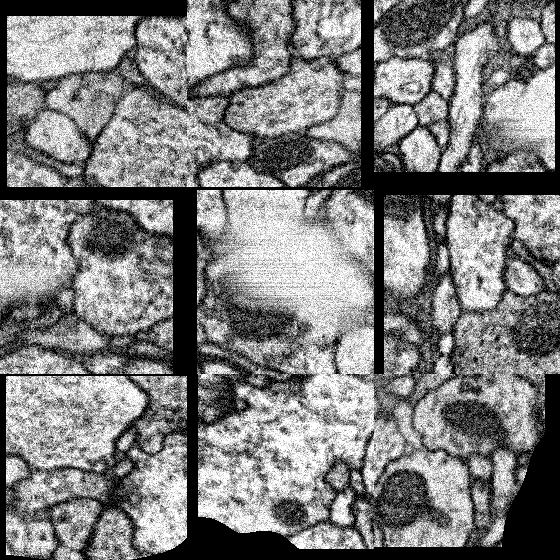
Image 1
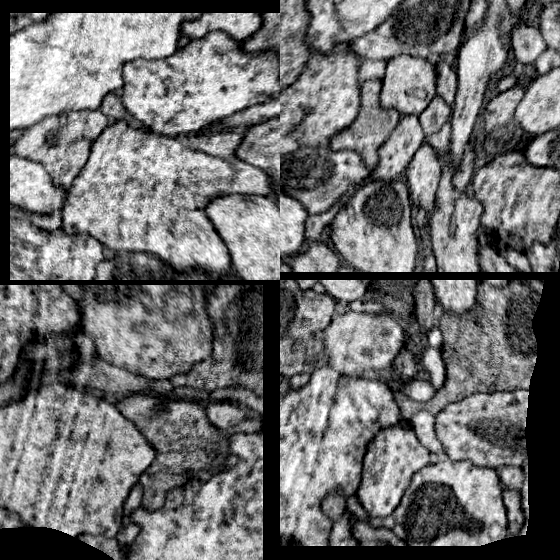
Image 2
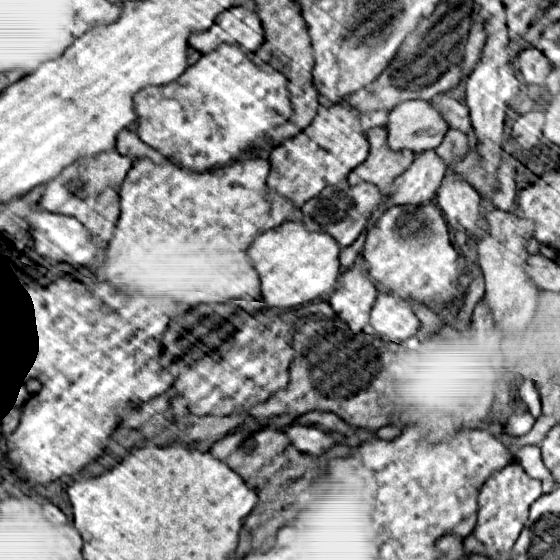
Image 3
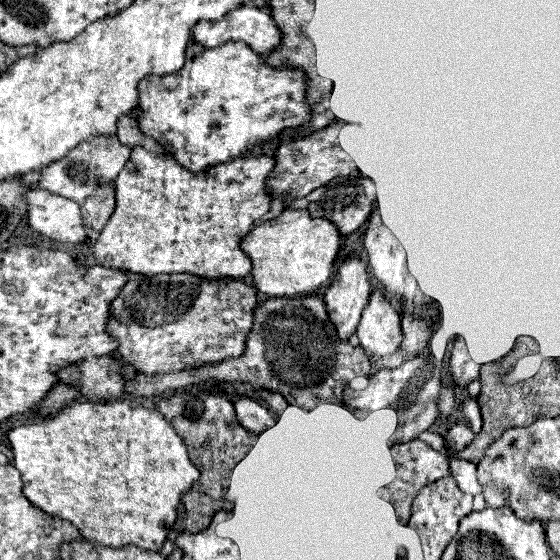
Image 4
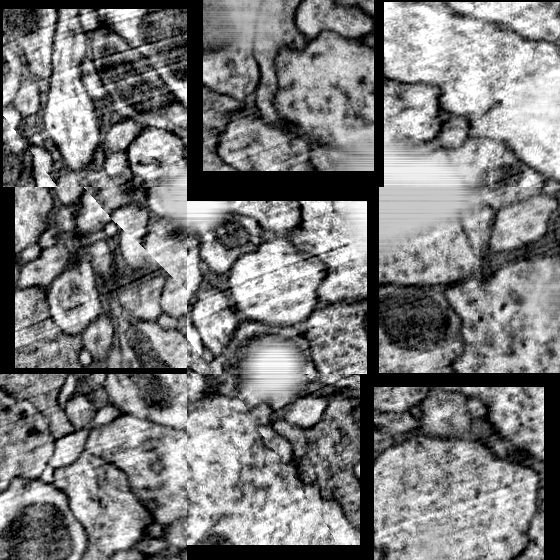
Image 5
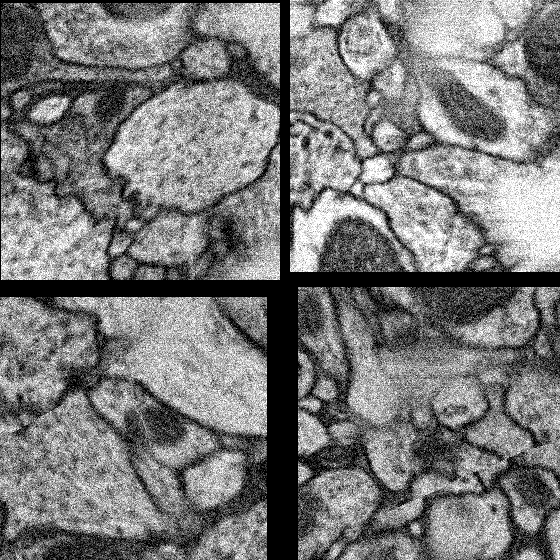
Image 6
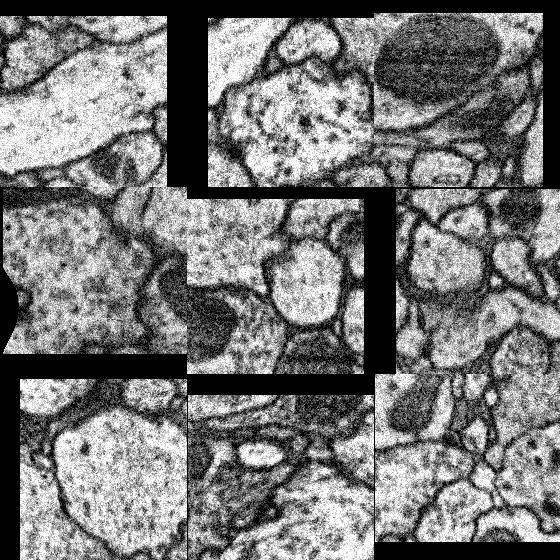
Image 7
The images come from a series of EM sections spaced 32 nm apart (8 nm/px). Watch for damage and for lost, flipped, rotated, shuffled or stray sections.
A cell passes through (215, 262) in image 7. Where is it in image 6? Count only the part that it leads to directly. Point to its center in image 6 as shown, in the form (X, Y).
(70, 475)

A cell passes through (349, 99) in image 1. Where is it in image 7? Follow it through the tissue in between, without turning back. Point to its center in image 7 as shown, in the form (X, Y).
(443, 193)

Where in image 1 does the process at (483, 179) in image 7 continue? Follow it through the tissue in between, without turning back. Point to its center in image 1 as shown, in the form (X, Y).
(432, 109)

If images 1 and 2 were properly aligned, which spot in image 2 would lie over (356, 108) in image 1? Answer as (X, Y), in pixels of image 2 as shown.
(377, 102)

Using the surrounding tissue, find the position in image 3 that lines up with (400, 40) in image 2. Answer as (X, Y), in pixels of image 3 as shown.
(400, 87)

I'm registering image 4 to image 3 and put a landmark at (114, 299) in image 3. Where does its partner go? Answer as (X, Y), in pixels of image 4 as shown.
(71, 268)

